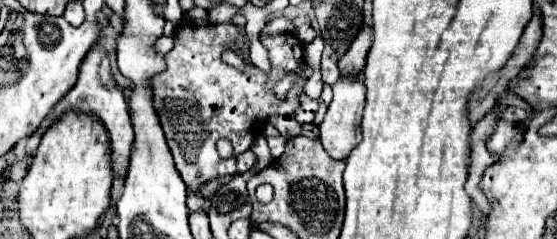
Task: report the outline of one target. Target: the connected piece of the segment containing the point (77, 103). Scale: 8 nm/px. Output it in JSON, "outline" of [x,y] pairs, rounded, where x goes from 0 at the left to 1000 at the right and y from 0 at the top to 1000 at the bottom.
{"outline":[[[174,176],[171,201],[163,201],[163,218],[156,226],[156,251],[149,251],[149,268],[142,276],[142,326],[135,343],[135,368],[127,368],[127,385],[120,385],[120,402],[113,402],[113,418],[102,427],[102,444],[95,452],[95,477],[74,519],[74,536],[48,577],[47,636],[57,653],[70,611],[77,552],[95,519],[95,502],[102,502],[120,452],[138,452],[145,469],[171,469],[181,510],[192,527],[192,544],[203,544],[203,561],[196,561],[199,586],[199,661],[203,661],[203,736],[224,753],[228,703],[232,703],[232,644],[235,644],[235,611],[239,611],[239,527],[232,502],[232,469],[228,469],[228,418],[217,385],[217,368],[210,360],[203,310],[199,310],[199,276],[196,276],[196,243],[192,243],[192,209]]]}

